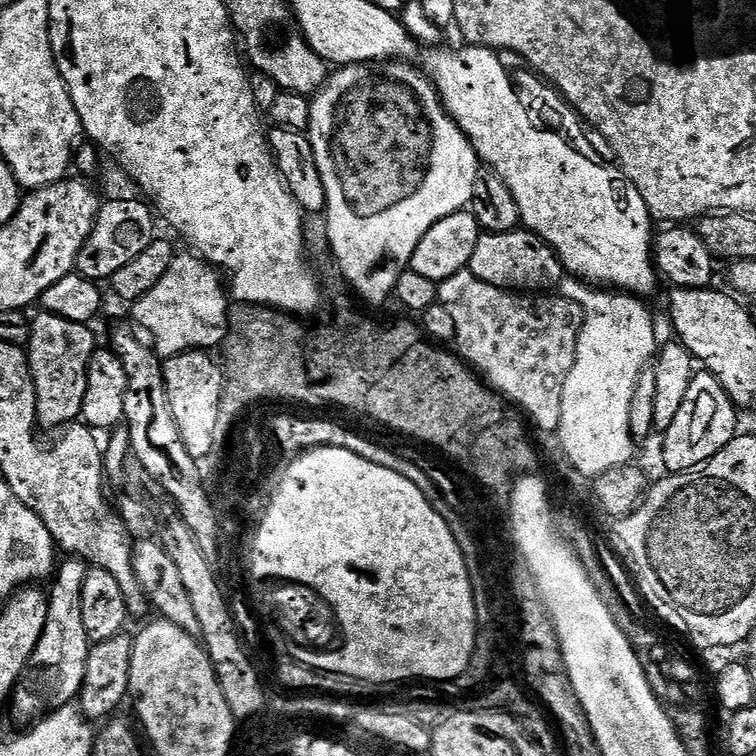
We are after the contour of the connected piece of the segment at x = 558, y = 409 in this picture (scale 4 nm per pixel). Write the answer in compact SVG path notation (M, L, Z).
M471 270L439 281L438 300L454 318L454 348L460 359L471 365L501 397L512 399L542 431L555 433L562 422L562 390L576 361L583 310L559 294L525 294L490 286L490 282L482 282Z

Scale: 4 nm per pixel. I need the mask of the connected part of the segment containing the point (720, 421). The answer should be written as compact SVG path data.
M707 370L697 371L690 382L681 410L675 415L670 428L662 434L667 471L672 474L688 472L714 458L718 450L725 448L738 435L736 415L738 409L718 382L718 378Z

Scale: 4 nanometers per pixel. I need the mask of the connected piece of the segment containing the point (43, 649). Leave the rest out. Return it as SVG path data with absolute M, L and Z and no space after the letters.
M68 558L57 567L50 582L52 584L48 586L46 624L24 668L21 683L13 689L8 704L13 718L24 724L20 726L34 724L49 707L65 707L79 695L90 652L90 637L81 612L82 582L87 569L85 561Z

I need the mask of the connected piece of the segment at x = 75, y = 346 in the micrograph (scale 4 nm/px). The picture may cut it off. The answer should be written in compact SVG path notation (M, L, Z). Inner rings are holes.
M53 312L32 316L26 341L28 369L36 387L36 419L55 420L59 426L71 424L83 413L88 363L98 347L88 324L70 322Z

